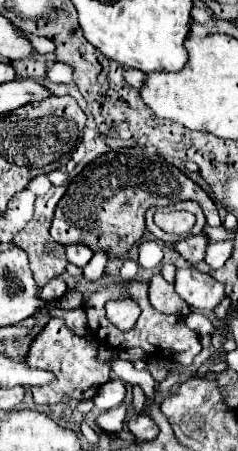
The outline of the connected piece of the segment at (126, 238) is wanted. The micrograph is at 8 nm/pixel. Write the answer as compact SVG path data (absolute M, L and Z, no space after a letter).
M141 148L115 150L93 160L71 180L65 196L57 204L51 236L59 244L85 244L93 252L103 250L109 256L125 260L131 246L137 244L145 232L145 210L151 206L163 208L179 200L195 200L205 212L207 226L221 226L214 201L179 168Z

